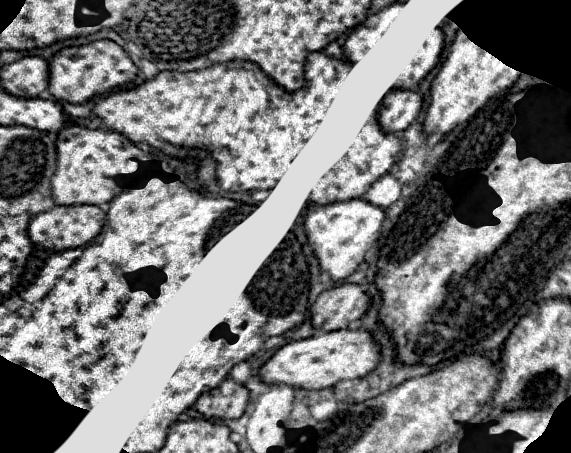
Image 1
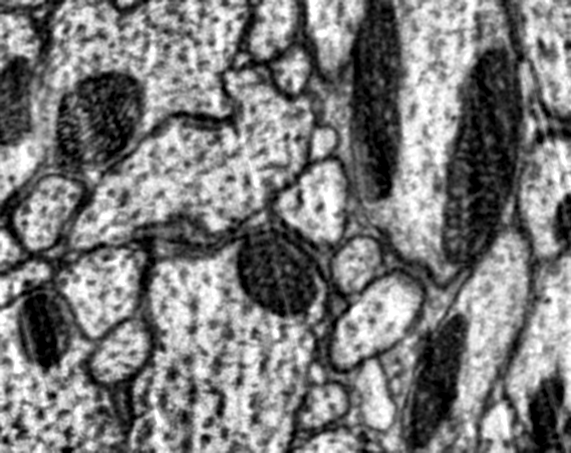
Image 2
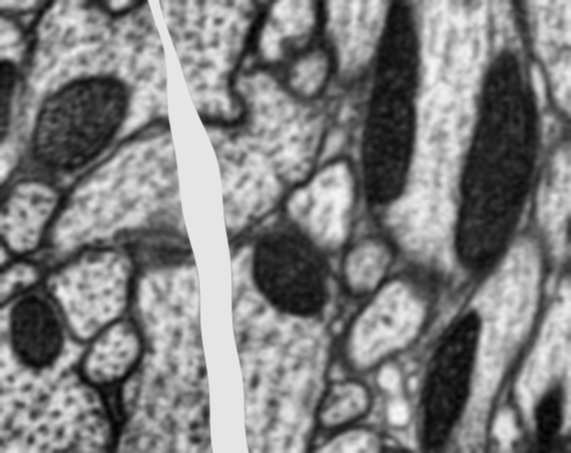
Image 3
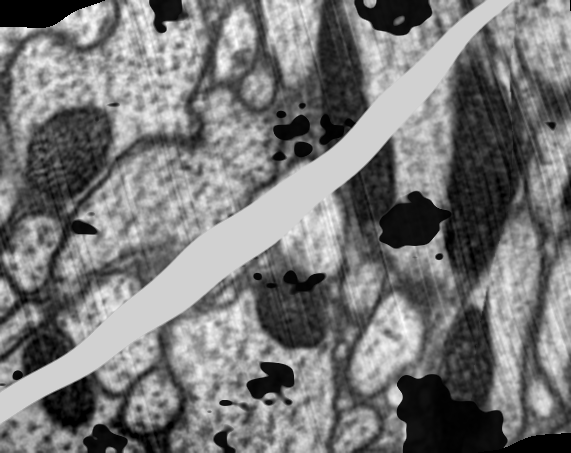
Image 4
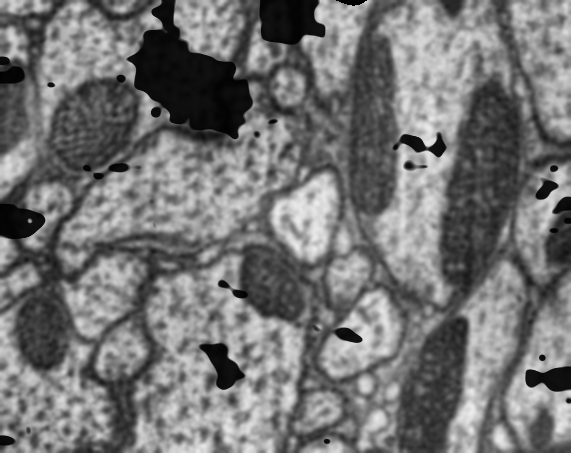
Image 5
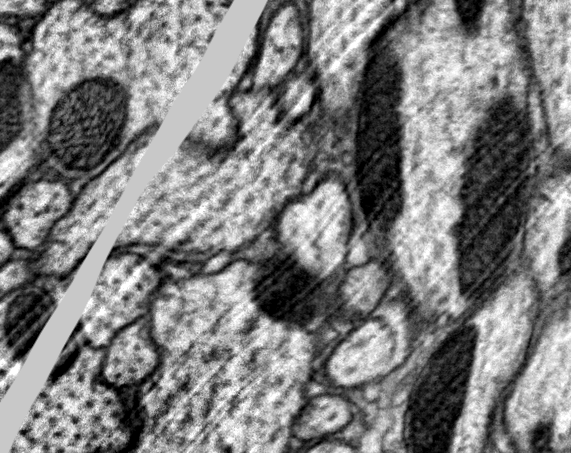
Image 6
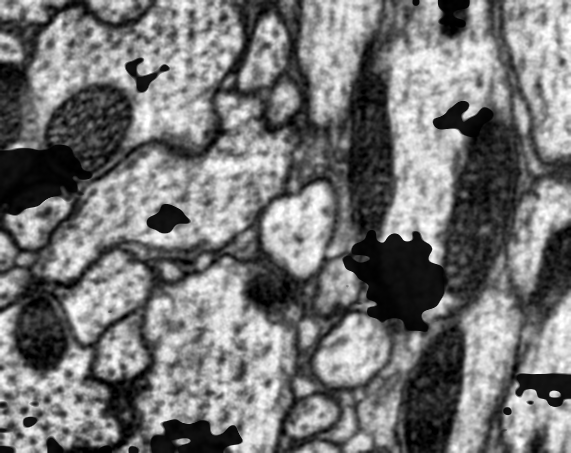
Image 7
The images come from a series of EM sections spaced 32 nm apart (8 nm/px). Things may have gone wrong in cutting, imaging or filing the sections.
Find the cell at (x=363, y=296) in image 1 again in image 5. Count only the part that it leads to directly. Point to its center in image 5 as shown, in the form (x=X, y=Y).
(x=346, y=278)

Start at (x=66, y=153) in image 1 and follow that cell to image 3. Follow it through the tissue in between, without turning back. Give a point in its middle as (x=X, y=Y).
(x=94, y=291)

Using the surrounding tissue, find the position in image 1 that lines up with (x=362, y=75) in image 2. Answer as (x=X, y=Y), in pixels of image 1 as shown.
(x=449, y=158)

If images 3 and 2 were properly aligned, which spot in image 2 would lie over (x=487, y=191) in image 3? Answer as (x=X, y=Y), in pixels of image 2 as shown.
(x=471, y=194)

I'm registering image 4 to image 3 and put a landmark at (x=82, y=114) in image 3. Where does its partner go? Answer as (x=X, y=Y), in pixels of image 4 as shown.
(x=72, y=140)

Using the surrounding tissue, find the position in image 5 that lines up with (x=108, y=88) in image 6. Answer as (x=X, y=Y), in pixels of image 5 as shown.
(x=115, y=92)

